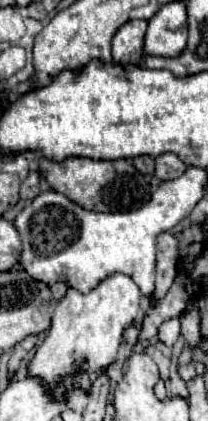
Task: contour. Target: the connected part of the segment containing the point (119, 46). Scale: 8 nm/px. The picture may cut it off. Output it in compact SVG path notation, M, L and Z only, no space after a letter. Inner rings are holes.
M128 21L112 39L112 57L116 65L140 65L144 57L146 21Z

